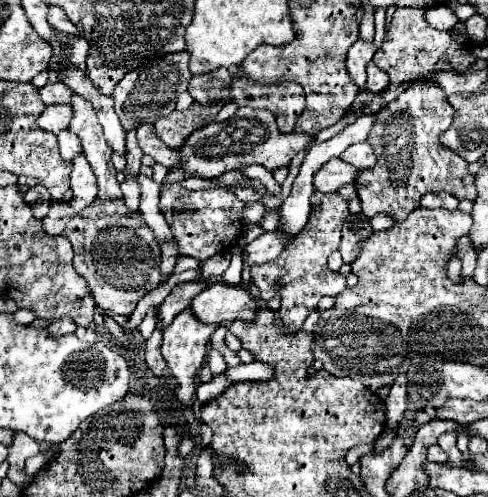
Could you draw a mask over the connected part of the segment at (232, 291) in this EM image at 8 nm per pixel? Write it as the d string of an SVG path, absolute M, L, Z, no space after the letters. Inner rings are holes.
M213 283L205 287L193 301L189 303L189 309L201 323L223 323L223 321L251 321L255 317L255 311L259 309L257 301L245 291L241 285L225 285L225 283Z

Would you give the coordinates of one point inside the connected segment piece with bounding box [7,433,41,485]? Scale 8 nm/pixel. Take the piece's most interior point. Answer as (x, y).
(22, 447)

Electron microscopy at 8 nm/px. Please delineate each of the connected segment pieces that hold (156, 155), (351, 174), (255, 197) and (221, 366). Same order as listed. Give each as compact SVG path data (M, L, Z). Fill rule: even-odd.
M141 125L141 127L137 129L137 141L139 141L139 147L143 149L143 153L151 155L157 163L165 165L167 169L179 167L177 149L169 149L169 147L155 135L153 125Z
M333 159L327 165L321 167L321 171L315 173L313 185L321 193L333 193L339 191L343 185L353 183L357 177L357 169L341 159Z
M251 183L247 185L247 187L241 187L241 185L231 185L229 187L241 201L245 201L245 203L253 203L253 201L259 201L261 199L261 195L251 187Z
M209 351L209 359L207 359L207 365L209 365L209 369L211 369L211 373L213 375L219 375L219 373L223 373L225 371L225 361L223 361L223 357L221 357L221 353L217 353L217 351Z

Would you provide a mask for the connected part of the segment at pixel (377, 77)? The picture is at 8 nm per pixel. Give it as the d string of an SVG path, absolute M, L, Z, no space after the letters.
M375 63L367 65L367 89L371 93L381 93L389 85L389 77L385 71L381 71Z

